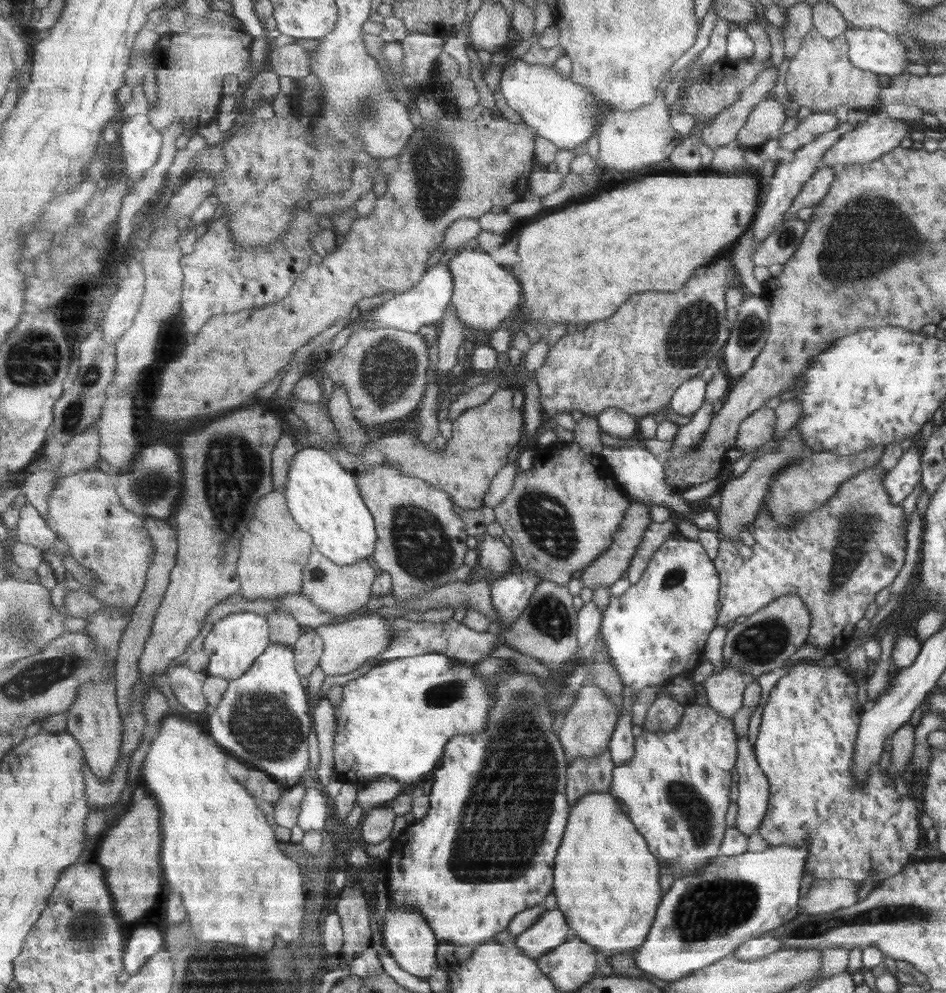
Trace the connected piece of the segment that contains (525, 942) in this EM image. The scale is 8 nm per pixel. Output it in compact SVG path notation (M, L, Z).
M547 910L527 931L515 938L515 944L527 956L539 960L543 955L574 938L573 929L561 910Z

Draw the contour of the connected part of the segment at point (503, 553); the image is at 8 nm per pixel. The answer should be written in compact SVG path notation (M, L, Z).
M486 532L478 541L477 549L479 563L482 568L491 570L491 578L503 578L513 564L513 552L511 546L503 543L500 537Z

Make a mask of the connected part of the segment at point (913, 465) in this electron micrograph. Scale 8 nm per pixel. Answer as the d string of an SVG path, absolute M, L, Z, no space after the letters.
M921 432L911 437L911 447L903 452L893 469L887 471L883 478L883 487L891 504L899 504L921 480L921 455L915 446L920 436Z

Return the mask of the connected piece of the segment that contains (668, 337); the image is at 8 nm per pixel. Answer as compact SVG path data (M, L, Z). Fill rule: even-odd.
M729 254L716 256L708 265L704 266L705 276L693 275L685 286L685 298L695 302L705 302L705 316L703 304L677 304L675 292L642 292L631 296L623 303L613 316L605 320L591 322L583 331L565 334L550 348L546 363L534 372L541 391L542 408L551 416L563 415L573 410L582 411L584 415L599 417L603 411L614 406L622 408L635 417L653 416L654 412L669 408L678 388L698 376L707 368L707 363L727 340L725 328L725 302L723 292L727 290L727 272L731 270ZM661 302L667 306L667 314L673 312L669 318L661 318Z

